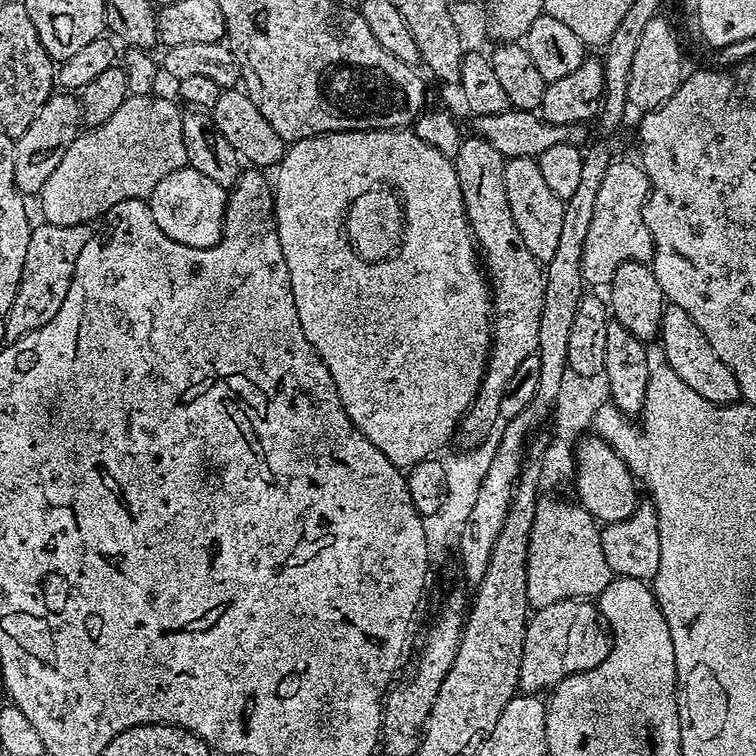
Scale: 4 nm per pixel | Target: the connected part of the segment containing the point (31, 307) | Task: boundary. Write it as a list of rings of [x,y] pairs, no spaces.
[[[47,222],[37,223],[30,234],[30,246],[26,246],[26,262],[22,266],[22,278],[18,290],[14,294],[14,302],[10,306],[6,319],[3,321],[4,332],[9,341],[19,336],[30,334],[54,314],[62,302],[66,302],[66,294],[70,290],[70,282],[74,278],[74,266],[78,262],[78,254],[82,254],[82,246],[92,237],[93,229],[88,224],[74,226],[58,226]]]

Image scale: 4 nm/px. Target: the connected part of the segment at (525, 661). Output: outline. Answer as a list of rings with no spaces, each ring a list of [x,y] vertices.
[[[591,599],[563,600],[562,602],[554,602],[550,606],[535,609],[528,617],[526,638],[522,646],[519,691],[524,694],[540,694],[543,693],[543,688],[551,690],[570,674],[594,670],[594,666],[598,666],[608,657],[608,652],[611,649],[612,637],[608,626],[601,617],[599,607]]]

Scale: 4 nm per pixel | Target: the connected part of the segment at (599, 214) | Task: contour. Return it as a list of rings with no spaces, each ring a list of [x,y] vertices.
[[[613,159],[598,189],[598,202],[594,202],[594,218],[590,234],[582,250],[582,274],[589,285],[611,285],[614,274],[622,262],[651,261],[654,251],[652,235],[644,221],[644,204],[648,201],[648,176],[635,159]]]

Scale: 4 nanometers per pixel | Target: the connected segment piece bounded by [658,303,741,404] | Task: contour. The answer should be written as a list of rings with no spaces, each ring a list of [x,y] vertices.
[[[665,303],[658,344],[664,347],[663,363],[672,368],[674,374],[678,374],[678,378],[682,378],[686,386],[690,386],[690,390],[702,394],[706,402],[735,404],[741,399],[738,378],[734,378],[730,366],[726,366],[726,362],[722,362],[718,354],[714,354],[714,346],[706,342],[706,334],[698,330],[694,318],[690,318],[690,314],[682,310],[682,306]]]

